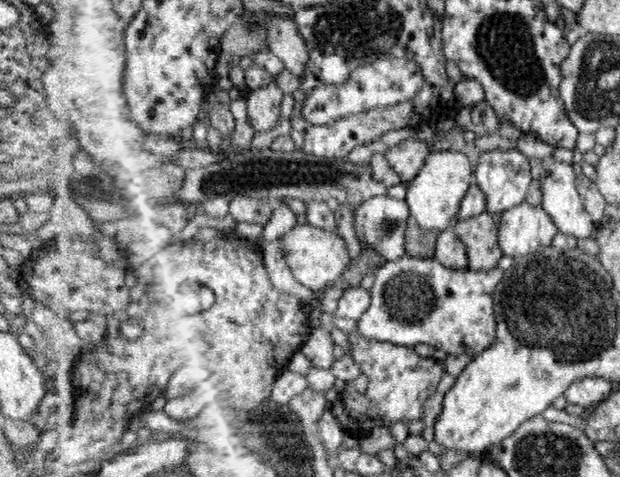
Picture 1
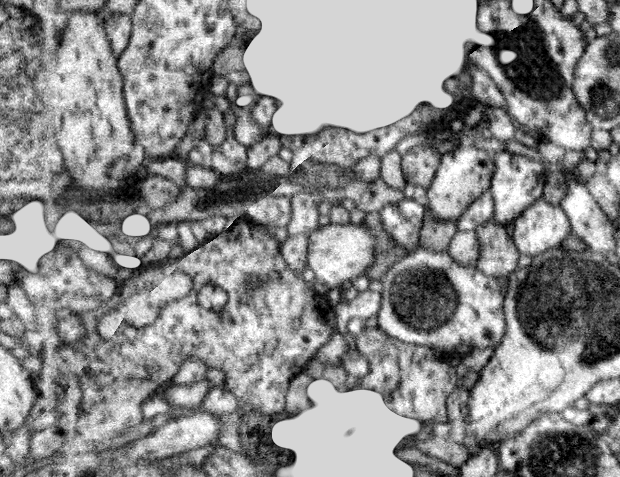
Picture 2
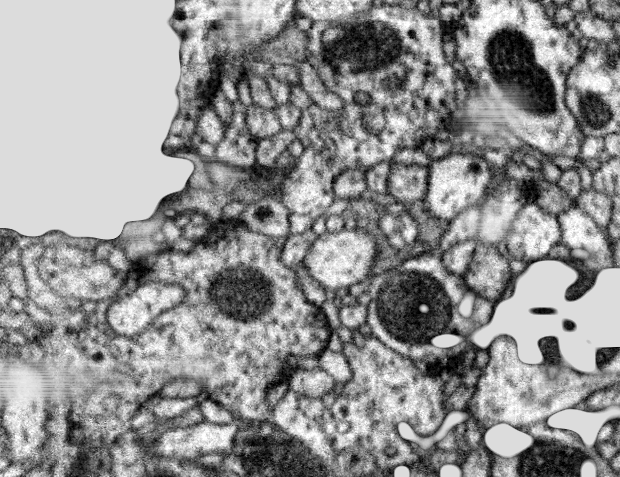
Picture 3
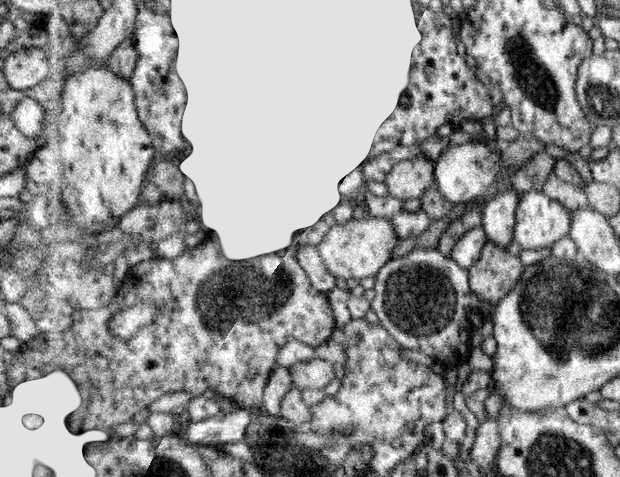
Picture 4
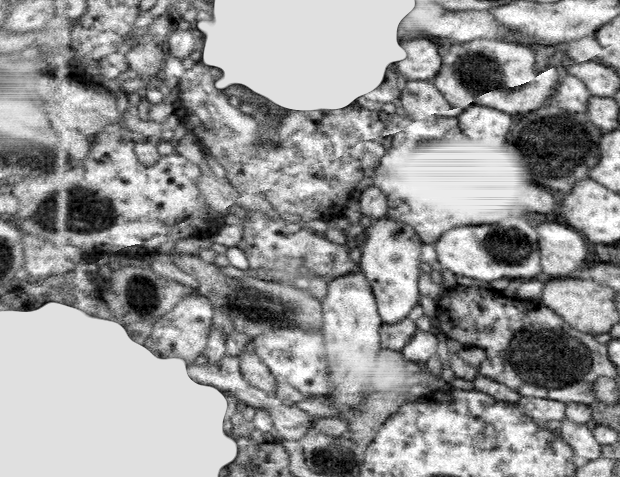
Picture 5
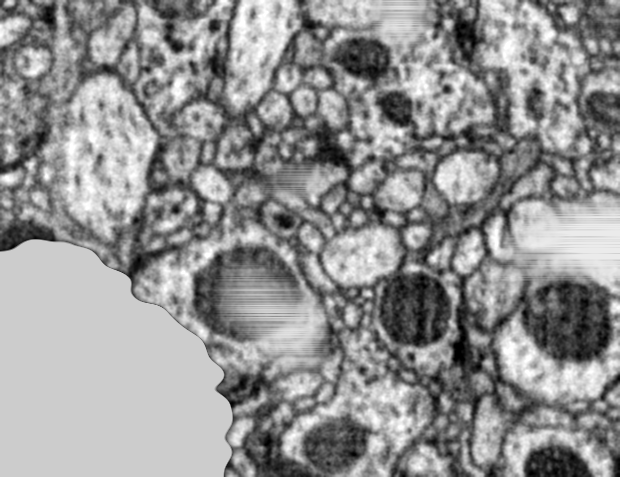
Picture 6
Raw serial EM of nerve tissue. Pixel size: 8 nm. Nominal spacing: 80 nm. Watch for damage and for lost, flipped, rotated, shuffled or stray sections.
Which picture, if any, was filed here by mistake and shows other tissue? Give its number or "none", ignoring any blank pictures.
5

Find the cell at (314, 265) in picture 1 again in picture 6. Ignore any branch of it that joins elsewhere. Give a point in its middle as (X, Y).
(358, 258)

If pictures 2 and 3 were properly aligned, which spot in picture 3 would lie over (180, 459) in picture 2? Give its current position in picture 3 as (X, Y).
(169, 468)

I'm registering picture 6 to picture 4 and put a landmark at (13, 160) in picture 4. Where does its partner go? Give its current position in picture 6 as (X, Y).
(18, 151)

